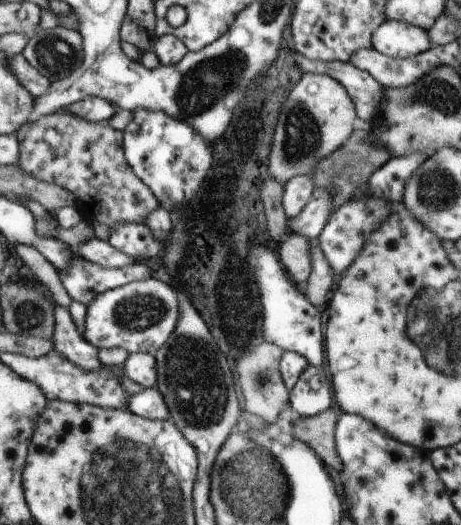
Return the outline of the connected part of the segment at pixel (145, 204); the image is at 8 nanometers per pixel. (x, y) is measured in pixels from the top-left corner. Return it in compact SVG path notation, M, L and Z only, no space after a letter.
M61 110L46 118L37 117L20 129L17 133L22 143L22 157L20 167L39 179L53 183L73 191L80 205L85 204L94 214L94 221L107 225L110 230L116 229L124 223L144 223L160 206L160 199L150 185L146 185L138 177L135 169L130 165L125 147L125 131L118 130L110 122L94 122L80 119L74 113Z

